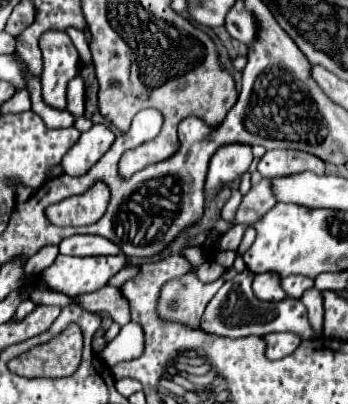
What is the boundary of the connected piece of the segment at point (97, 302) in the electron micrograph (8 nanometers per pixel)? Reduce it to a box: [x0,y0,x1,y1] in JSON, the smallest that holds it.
[78,285,130,325]

